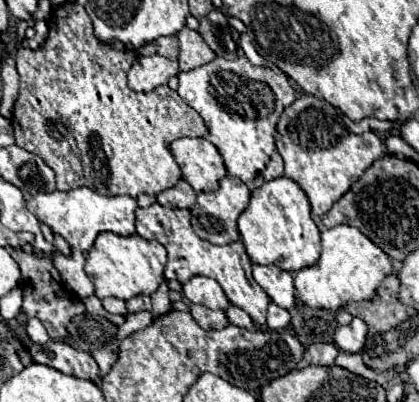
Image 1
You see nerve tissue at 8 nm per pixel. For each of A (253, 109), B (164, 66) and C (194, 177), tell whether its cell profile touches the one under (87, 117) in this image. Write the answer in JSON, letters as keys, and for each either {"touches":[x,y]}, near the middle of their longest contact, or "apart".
{"A":{"touches":[195,110]},"B":{"touches":[134,89]},"C":{"touches":[173,155]}}

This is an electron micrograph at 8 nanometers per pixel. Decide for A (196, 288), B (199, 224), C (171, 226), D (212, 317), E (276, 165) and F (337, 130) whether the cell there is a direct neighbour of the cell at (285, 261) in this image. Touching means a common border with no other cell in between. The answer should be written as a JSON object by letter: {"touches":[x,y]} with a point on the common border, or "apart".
{"A":"apart","B":{"touches":[242,212]},"C":{"touches":[246,251]},"D":"apart","E":{"touches":[274,178]},"F":{"touches":[302,189]}}

